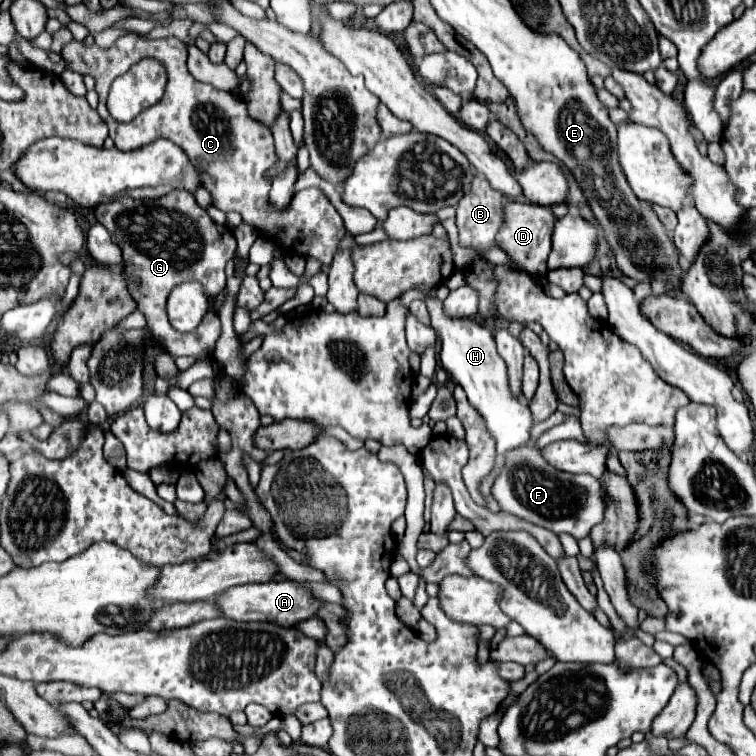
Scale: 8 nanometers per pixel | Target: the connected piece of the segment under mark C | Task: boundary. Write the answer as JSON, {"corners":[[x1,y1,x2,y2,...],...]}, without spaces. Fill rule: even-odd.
{"corners":[[128,32,122,34,110,48,102,48,96,42,86,44,72,40,62,48,62,58,68,64,68,70,90,74,96,80,96,92,100,96,98,114,108,124,110,138,118,150,134,150,154,142,156,138,170,138,188,154,196,170,202,174,202,184,212,194,216,208,222,212,242,214,244,222,260,232,268,230,282,254,314,256,328,266,340,238,346,234,340,214,330,204,326,194,314,187,299,191,286,210,268,212,268,182,264,172,276,162,270,130,248,116,246,104,238,98,238,94,222,92,210,84,194,80,186,70,186,50,188,44,174,36,150,40,142,34],[144,58,156,58,166,68,166,92,158,104,140,112,132,122,118,122,106,108,110,84,114,78,126,74,132,64,138,64]]}

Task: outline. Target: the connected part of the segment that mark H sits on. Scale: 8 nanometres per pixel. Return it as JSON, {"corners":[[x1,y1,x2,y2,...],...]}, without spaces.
{"corners":[[426,300,426,304,430,310,432,328,440,336,440,362,444,370,450,374,450,378,464,388,470,404,484,418,488,434,496,440,496,452,504,456,504,452,510,452,510,450,516,450,518,446,528,444,532,440,530,430,534,426,532,414,528,404,522,402,510,390,508,370,496,352,496,342,490,330,482,328,480,324,468,318,458,318,458,320,448,318,442,312,442,302,438,300]]}

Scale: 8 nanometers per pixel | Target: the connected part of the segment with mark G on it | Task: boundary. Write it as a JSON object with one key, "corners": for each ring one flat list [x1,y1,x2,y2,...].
{"corners":[[174,190,158,200,134,200,122,196,110,204,96,208,96,220,108,228,114,242,124,254,124,270,128,276,128,290,138,304,138,310,148,320,148,330,158,346,170,356,194,356,206,360,212,358,216,340,220,338,220,318,208,311,194,332,180,334,174,330,166,316,166,298,176,284,198,280,208,296,218,296,226,286,224,268,234,258,236,238,224,226,218,226,204,208,196,204,196,198,186,190]]}

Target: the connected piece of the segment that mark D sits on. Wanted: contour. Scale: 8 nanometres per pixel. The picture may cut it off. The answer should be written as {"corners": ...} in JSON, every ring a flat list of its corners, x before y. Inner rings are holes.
{"corners":[[506,202,504,204,504,226,496,234,496,242,510,254,510,258,532,274,546,274,546,258,552,250,552,232,556,216,550,208,528,204,528,202]]}

